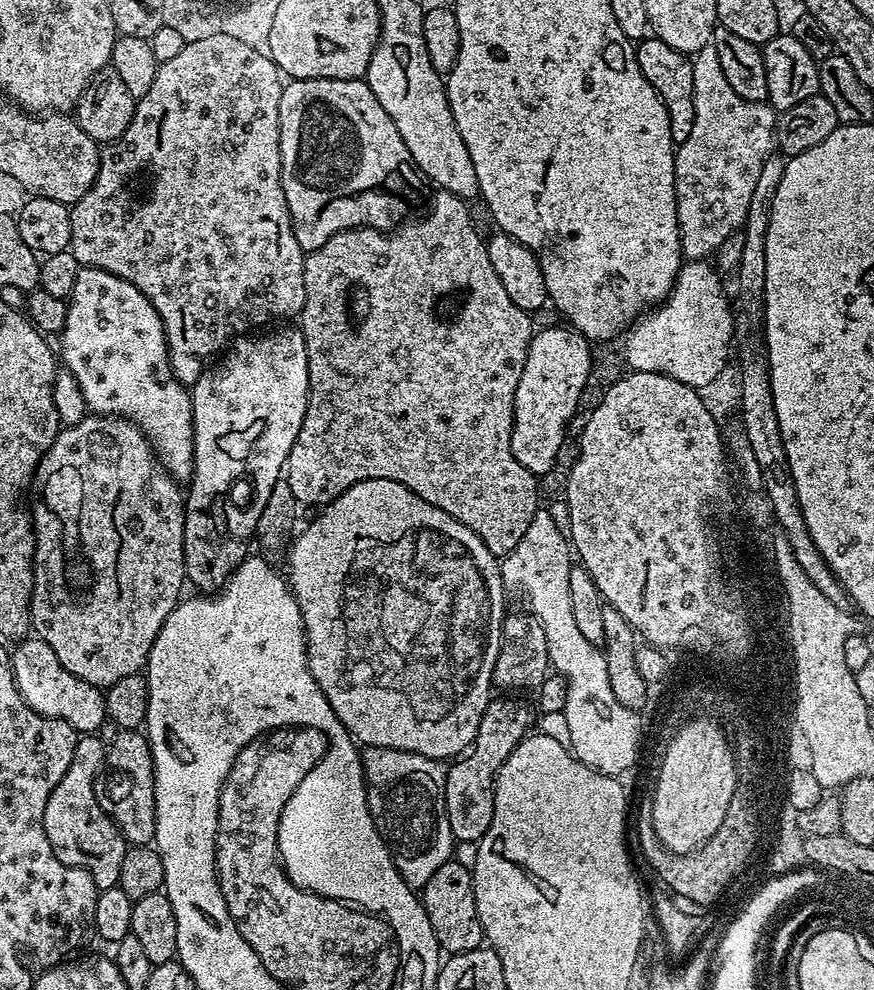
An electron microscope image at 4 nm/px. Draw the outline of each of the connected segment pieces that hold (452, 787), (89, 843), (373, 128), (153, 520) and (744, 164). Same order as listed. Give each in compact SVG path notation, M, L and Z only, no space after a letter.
M493 698L488 701L486 710L482 714L482 722L478 722L478 734L476 741L472 744L467 754L461 755L455 762L447 765L444 777L446 786L446 814L450 818L450 830L453 841L462 843L477 843L490 830L490 818L494 818L494 790L496 789L496 773L510 758L510 754L519 744L524 741L524 737L529 735L532 724L532 712L523 704L520 698L504 698L499 700Z
M84 734L77 739L74 758L70 758L70 766L66 774L62 774L62 782L58 782L50 798L46 798L46 810L42 814L46 838L50 838L56 857L64 864L90 873L97 889L119 885L122 858L129 847L115 822L102 810L102 806L98 806L98 798L94 794L92 781L104 764L106 751L106 744L100 738L96 734Z
M289 79L280 89L280 173L292 229L305 253L321 248L334 234L347 228L392 230L405 219L412 188L408 183L418 176L417 166L390 122L390 114L378 106L378 98L363 79Z
M95 414L85 415L85 420L80 420L77 424L61 427L60 433L54 438L54 442L50 446L50 450L46 450L46 454L40 460L40 465L36 467L36 475L34 477L34 488L36 484L36 493L32 496L32 508L30 507L30 519L32 522L32 530L36 534L36 563L32 566L32 601L28 607L28 619L30 628L33 633L42 642L46 642L46 646L50 646L50 650L54 650L54 654L58 657L58 662L62 662L62 666L66 670L70 670L70 674L74 674L78 678L82 678L82 682L90 682L95 688L107 690L111 684L118 682L118 678L126 678L130 674L140 672L148 663L148 655L154 646L154 638L158 638L158 630L162 630L162 626L166 622L166 618L175 610L177 604L182 599L180 591L186 588L186 577L184 574L184 501L185 493L182 491L181 485L172 479L171 474L166 468L160 465L160 461L156 459L156 454L152 444L149 442L144 431L132 424L123 416L98 416Z
M712 43L695 52L691 62L694 70L694 130L690 130L690 138L676 148L674 182L681 253L689 261L704 262L718 252L730 234L744 227L762 162L768 160L774 148L777 113L767 102L750 102L734 94L730 82L726 82L726 74L722 74L722 65Z

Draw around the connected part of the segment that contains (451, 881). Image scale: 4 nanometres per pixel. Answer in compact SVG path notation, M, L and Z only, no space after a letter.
M455 859L438 866L438 870L430 874L430 882L424 884L422 899L426 918L430 918L430 926L434 929L434 938L440 944L441 953L469 952L485 943L478 906L474 902L471 868L460 865Z

